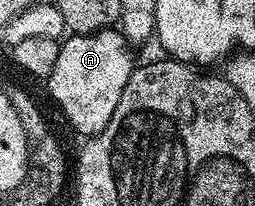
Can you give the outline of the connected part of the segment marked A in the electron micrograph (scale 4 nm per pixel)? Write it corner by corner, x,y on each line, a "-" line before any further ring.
117,29
101,30
96,34
70,34
59,45
56,68
48,79
50,94
74,130
85,136
99,134
112,120
116,104
120,104
124,84
136,65
134,51

